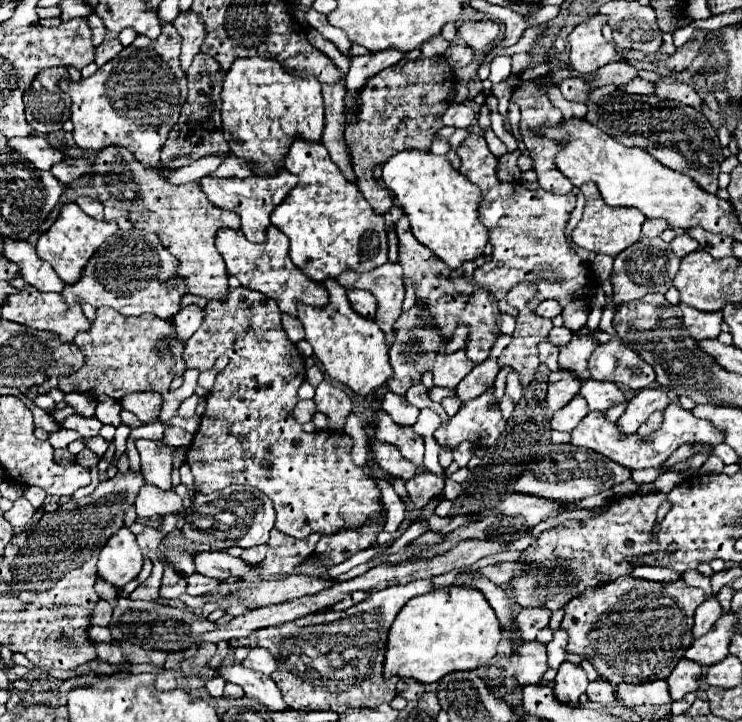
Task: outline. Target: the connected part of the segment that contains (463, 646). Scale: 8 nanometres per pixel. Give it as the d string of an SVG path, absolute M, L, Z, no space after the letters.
M453 586L447 590L435 590L429 594L421 594L411 598L401 612L395 616L389 636L387 636L387 648L385 648L385 662L383 662L383 676L399 676L399 678L413 678L423 684L439 682L445 674L455 670L475 670L485 666L493 656L495 648L501 640L501 626L491 610L489 602L483 598L483 594L467 586Z

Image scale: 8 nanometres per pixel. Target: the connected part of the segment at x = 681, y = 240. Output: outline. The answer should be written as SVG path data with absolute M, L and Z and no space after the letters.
M685 232L679 234L679 236L671 242L671 246L673 246L673 250L675 250L675 254L677 254L679 258L683 258L683 256L695 252L695 250L699 250L699 244L697 244L691 236L687 236Z

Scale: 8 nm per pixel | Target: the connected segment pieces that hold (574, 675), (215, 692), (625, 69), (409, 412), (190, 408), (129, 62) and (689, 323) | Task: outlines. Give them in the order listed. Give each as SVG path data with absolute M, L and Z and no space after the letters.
M565 662L557 672L553 692L555 692L555 698L563 704L577 704L579 696L585 694L587 684L589 680L585 670L581 666Z
M215 676L213 680L209 680L207 682L207 694L209 694L209 698L219 698L219 696L223 696L223 688L225 688L225 680L223 678L219 678L219 676Z
M613 62L613 64L607 64L603 68L599 68L599 72L595 72L589 80L591 88L601 88L605 84L625 84L629 80L633 80L637 76L637 68L629 62Z
M387 392L383 396L383 402L381 402L381 408L393 418L395 424L399 426L413 426L417 422L417 416L419 416L419 410L415 406L411 406L403 396L397 396L393 392Z
M193 394L193 396L187 398L187 400L183 400L181 406L179 406L179 410L177 410L177 414L183 416L183 418L191 418L191 416L195 414L195 408L197 408L199 400L201 400L201 398L199 398L197 394Z
M163 24L163 32L161 32L161 36L159 36L157 40L149 40L149 38L137 36L135 42L133 42L129 48L121 50L119 56L115 56L111 62L107 62L103 68L99 68L91 78L81 80L79 84L69 82L69 80L67 80L67 82L61 82L61 90L71 96L71 122L75 124L75 130L73 130L75 144L77 144L79 148L83 148L83 150L95 150L95 152L99 152L99 150L103 150L103 148L107 148L107 146L123 146L123 148L127 148L139 162L143 162L145 166L155 166L155 168L159 168L161 148L163 148L163 144L165 144L165 140L167 140L167 134L169 134L171 128L177 124L179 112L181 112L181 108L183 108L183 102L187 100L187 78L185 78L185 72L183 72L181 66L179 66L179 52L181 52L181 42L179 42L177 30L175 30L171 24Z
M679 306L683 310L683 322L691 334L691 338L699 340L715 340L721 334L721 322L723 316L721 312L715 314L707 314L707 312L699 312L695 308L689 306Z

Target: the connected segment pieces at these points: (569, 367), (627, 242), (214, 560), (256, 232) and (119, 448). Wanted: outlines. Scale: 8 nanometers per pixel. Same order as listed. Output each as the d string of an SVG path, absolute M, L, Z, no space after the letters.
M573 336L573 340L565 348L561 348L559 366L567 372L573 372L575 378L579 378L581 382L591 380L587 360L593 354L595 346L597 346L595 338L577 338L577 336Z
M587 182L581 186L581 192L585 196L585 210L583 210L583 218L577 224L577 228L571 234L571 240L579 246L585 248L589 252L597 252L597 254L609 254L615 256L621 250L625 250L627 246L631 246L631 242L637 242L641 238L641 226L645 222L645 216L639 214L639 210L631 210L631 208L611 208L603 202L597 186L593 182Z
M197 552L195 556L195 568L199 574L217 578L217 580L227 580L231 576L239 578L245 576L253 566L247 564L243 558L229 556L227 552Z
M285 168L279 170L279 174L275 178L259 178L259 176L249 176L245 180L239 178L201 178L199 180L201 190L207 194L207 198L217 206L217 208L225 208L225 210L233 210L239 214L241 218L241 232L247 236L249 242L265 242L265 232L271 226L271 212L287 198L287 194L291 192L291 188L297 186L297 178L295 174L287 172Z
M122 424L116 428L116 434L114 438L116 444L116 452L115 452L116 455L113 460L113 464L115 466L117 466L119 457L126 451L126 443L130 435L130 432L131 432L131 428L129 428L125 424Z

